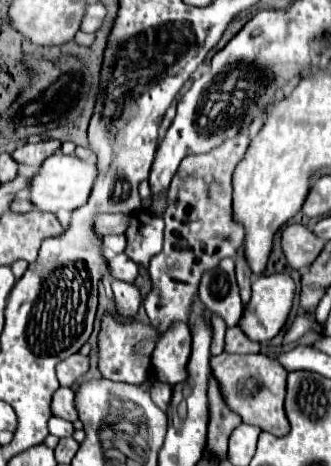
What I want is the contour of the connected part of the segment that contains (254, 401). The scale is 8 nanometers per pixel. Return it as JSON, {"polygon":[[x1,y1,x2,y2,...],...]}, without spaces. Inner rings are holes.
{"polygon":[[226,354,214,356,210,360,212,376,220,386,220,394,228,408,236,412,244,424,258,426,262,432,274,436,288,434,288,420,284,416,284,396,286,396,286,376,288,372,276,358,264,354]]}

